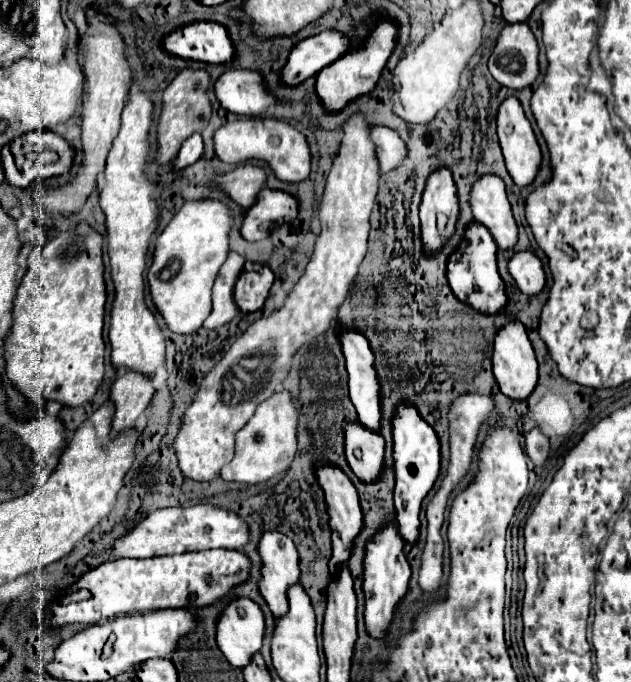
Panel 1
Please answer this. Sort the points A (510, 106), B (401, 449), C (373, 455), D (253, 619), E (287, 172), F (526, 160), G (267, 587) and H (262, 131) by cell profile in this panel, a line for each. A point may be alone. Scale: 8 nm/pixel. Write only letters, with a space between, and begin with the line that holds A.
A F
B
C
D
E H
G

